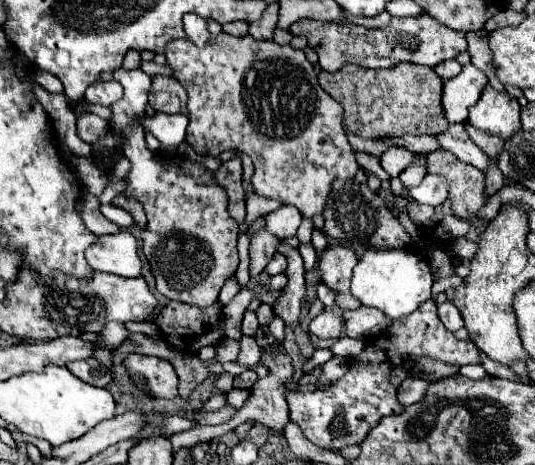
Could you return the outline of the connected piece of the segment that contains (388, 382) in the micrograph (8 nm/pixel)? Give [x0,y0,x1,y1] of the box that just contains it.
[286,303,480,449]

